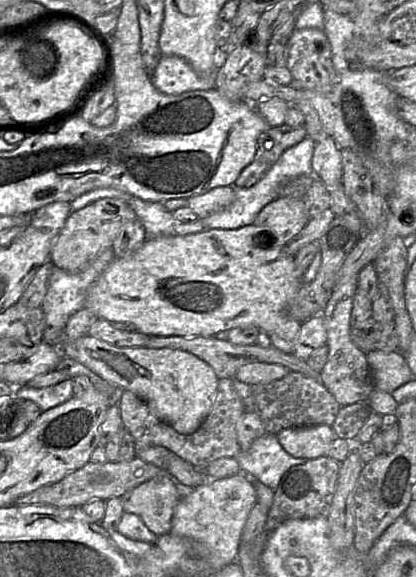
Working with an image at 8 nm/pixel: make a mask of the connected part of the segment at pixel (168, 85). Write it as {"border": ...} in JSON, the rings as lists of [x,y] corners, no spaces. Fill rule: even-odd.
{"border":[[[163,55],[150,75],[155,88],[168,95],[179,95],[194,90],[210,90],[215,87],[216,67],[209,75],[199,75],[182,57]]]}

